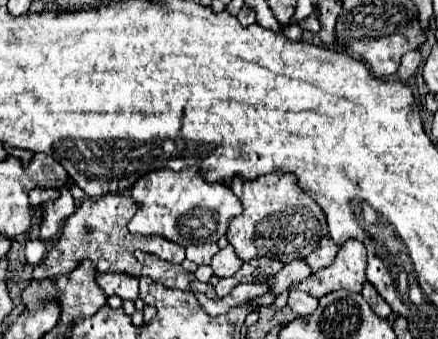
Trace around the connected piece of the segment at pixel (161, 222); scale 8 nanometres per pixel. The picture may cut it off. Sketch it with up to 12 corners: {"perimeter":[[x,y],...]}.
{"perimeter":[[195,167],[155,169],[129,189],[131,233],[217,243],[241,213]]}

